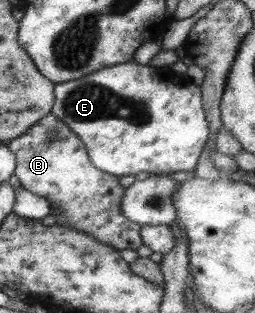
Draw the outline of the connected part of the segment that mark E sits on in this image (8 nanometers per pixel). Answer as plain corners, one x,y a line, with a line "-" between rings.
134,61
116,64
70,82
54,85
54,105
49,111
66,123
85,146
98,171
116,177
171,174
194,171
200,149
209,139
209,122
204,119
200,89
186,75
175,75
167,66
154,68

